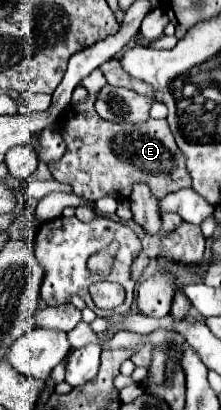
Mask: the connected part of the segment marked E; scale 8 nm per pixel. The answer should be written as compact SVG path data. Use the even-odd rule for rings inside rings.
M99 69L83 79L87 89L87 99L75 103L65 113L65 121L59 121L59 133L65 139L65 153L59 161L47 163L51 175L73 187L75 195L89 201L97 201L105 195L117 201L129 199L135 183L149 185L155 197L165 197L183 187L191 187L191 177L185 167L185 155L175 143L175 137L165 119L149 119L149 123L109 123L101 119L95 111L95 99L105 79Z

